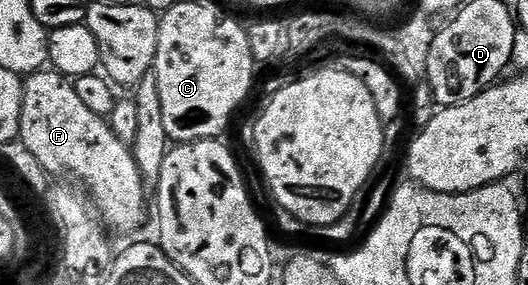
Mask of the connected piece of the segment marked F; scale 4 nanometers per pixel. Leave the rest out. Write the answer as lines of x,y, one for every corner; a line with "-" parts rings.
41,70
31,73
24,80
24,101
18,140
38,158
45,173
65,172
76,180
84,180
83,187
90,193
101,221
113,233
136,232
147,222
148,212
150,216
150,192
138,170
138,162
134,162
130,145
122,142
118,134
114,134
105,117
94,114
94,110
88,109
82,103
82,98
78,98
76,85
69,77
62,76
55,70

